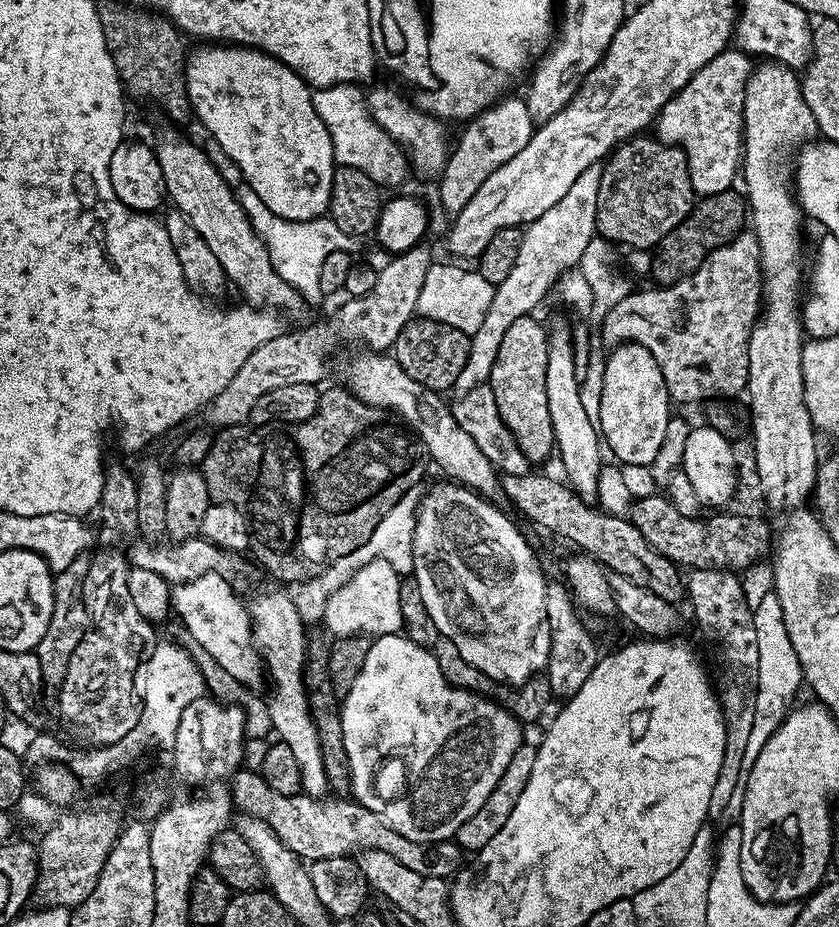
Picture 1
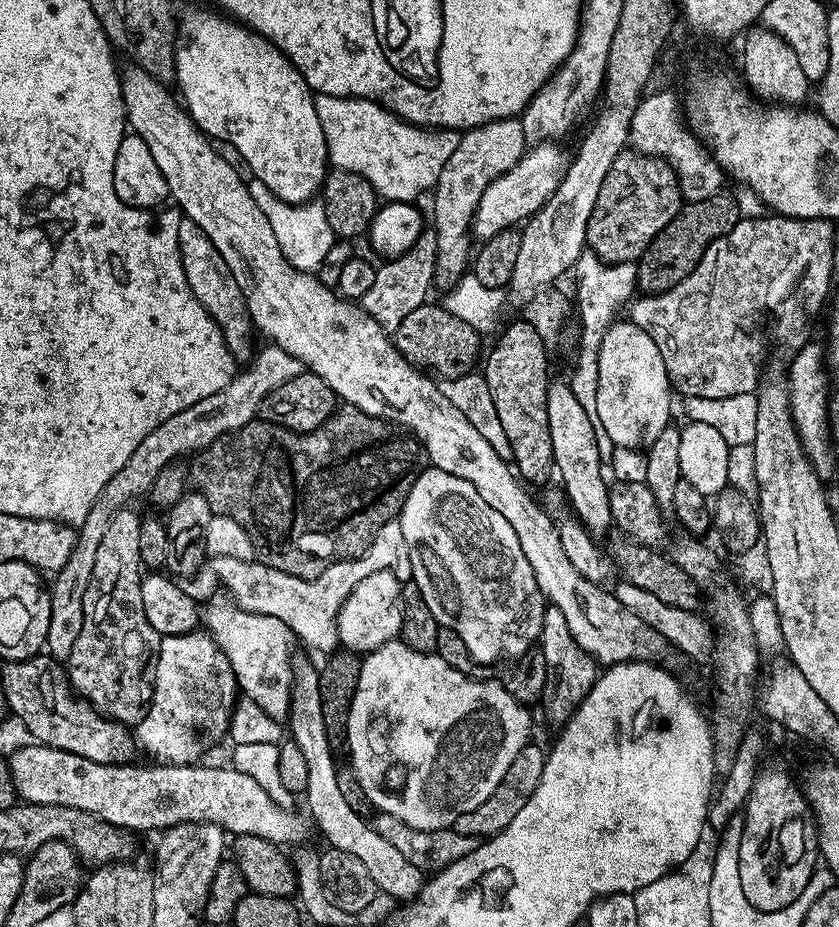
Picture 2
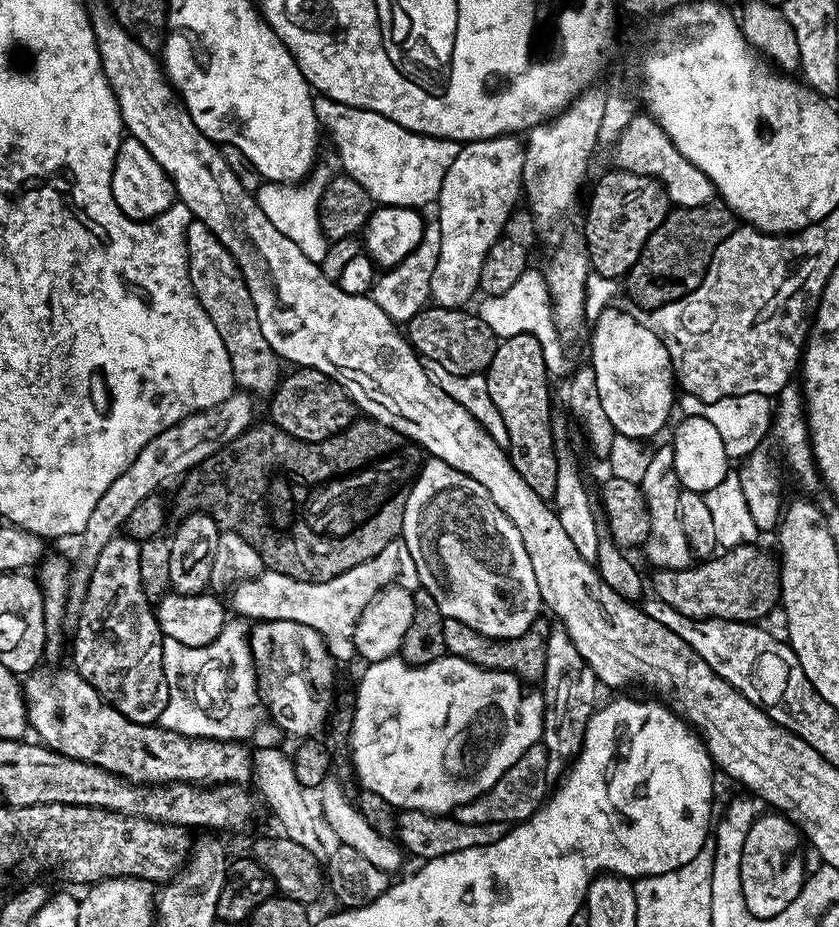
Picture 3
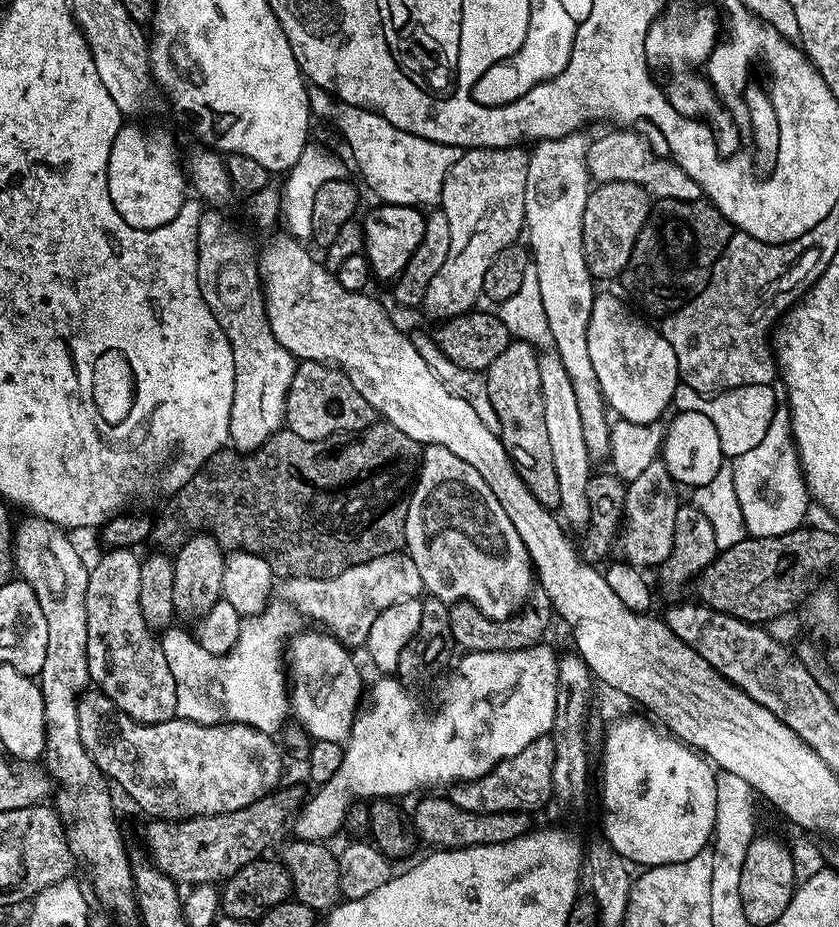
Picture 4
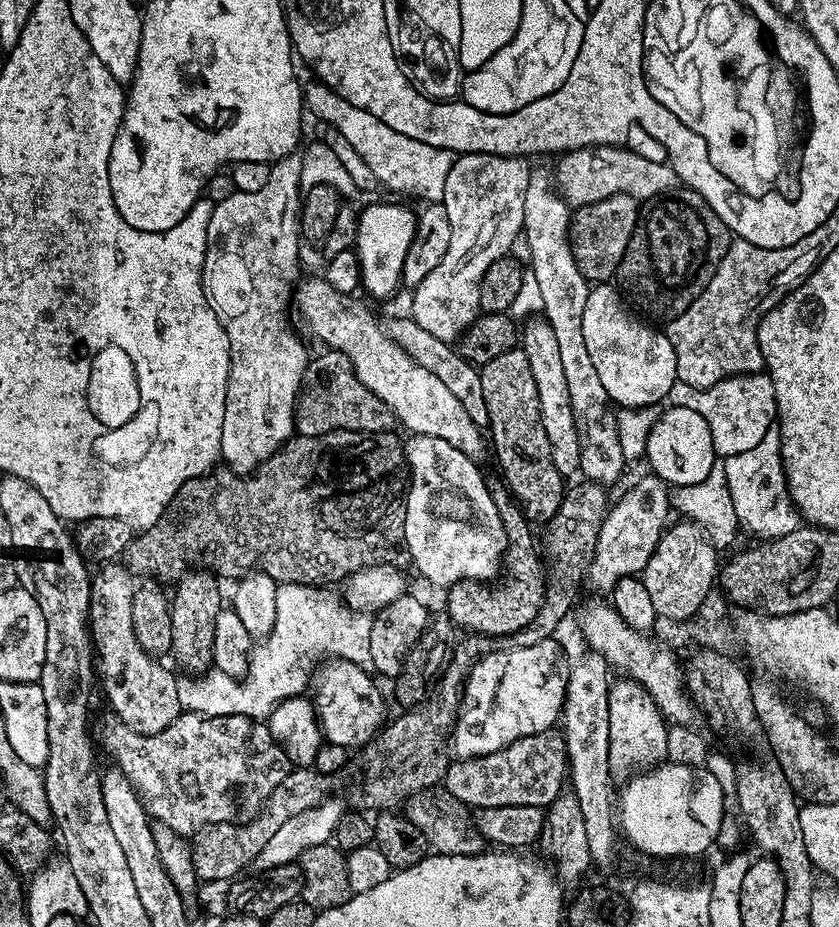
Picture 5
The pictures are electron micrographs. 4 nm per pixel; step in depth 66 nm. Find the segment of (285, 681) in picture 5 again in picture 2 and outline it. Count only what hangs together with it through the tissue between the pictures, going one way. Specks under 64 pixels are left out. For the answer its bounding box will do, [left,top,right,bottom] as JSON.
[134,630,238,765]

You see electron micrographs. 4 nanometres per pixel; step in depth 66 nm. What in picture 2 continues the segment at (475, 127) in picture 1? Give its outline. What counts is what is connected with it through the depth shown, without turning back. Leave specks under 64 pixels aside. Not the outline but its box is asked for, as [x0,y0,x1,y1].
[432,119,526,286]

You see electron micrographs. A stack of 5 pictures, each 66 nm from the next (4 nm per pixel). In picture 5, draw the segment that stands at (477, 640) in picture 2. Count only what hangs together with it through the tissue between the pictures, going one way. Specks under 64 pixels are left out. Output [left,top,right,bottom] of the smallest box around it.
[404,434,508,590]

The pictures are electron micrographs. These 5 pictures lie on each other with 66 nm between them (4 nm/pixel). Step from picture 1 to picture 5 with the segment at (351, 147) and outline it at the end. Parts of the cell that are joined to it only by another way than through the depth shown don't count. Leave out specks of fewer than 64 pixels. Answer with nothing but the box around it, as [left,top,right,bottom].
[302,78,457,202]

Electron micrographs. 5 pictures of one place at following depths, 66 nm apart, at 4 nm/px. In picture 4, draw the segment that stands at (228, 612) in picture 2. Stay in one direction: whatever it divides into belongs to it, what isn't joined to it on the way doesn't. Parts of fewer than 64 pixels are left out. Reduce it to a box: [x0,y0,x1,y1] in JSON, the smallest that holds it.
[284,630,366,742]

